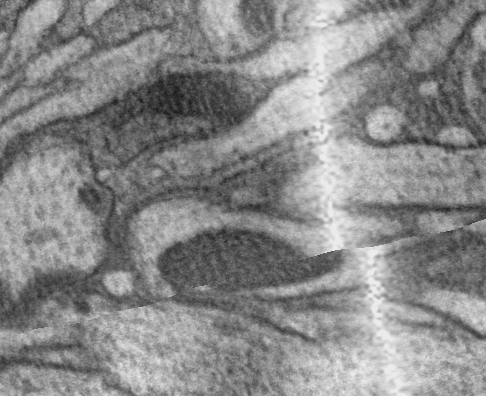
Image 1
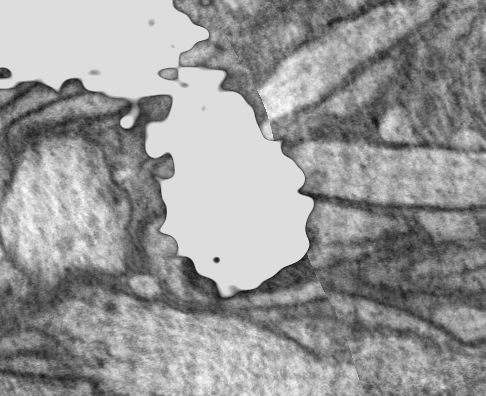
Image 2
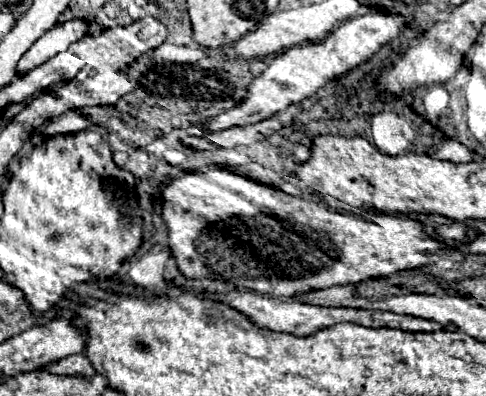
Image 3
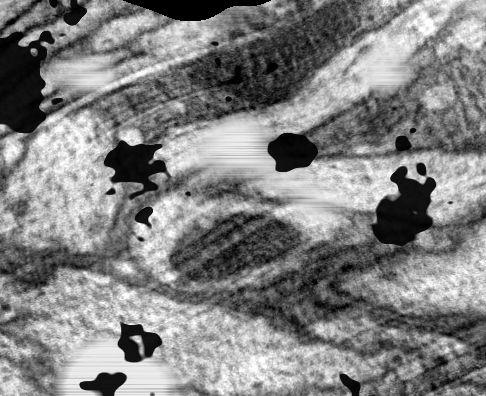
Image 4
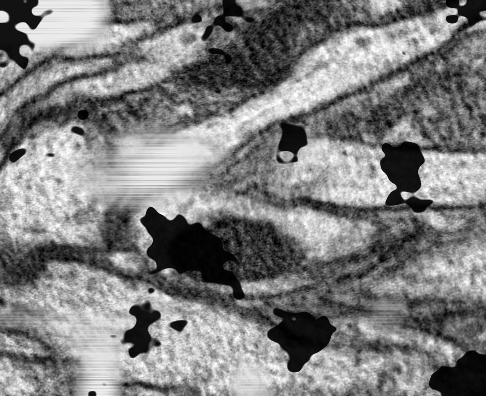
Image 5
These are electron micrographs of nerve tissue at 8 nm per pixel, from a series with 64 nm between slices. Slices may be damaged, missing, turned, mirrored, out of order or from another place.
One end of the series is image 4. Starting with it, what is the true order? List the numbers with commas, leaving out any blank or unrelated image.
4, 5, 2, 1, 3

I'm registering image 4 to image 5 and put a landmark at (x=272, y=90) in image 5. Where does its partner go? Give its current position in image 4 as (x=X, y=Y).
(x=263, y=109)

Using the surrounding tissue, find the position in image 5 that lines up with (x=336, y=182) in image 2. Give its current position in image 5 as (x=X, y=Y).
(x=345, y=185)

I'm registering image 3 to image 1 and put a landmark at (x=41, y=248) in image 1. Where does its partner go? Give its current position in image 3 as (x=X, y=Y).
(x=64, y=252)

